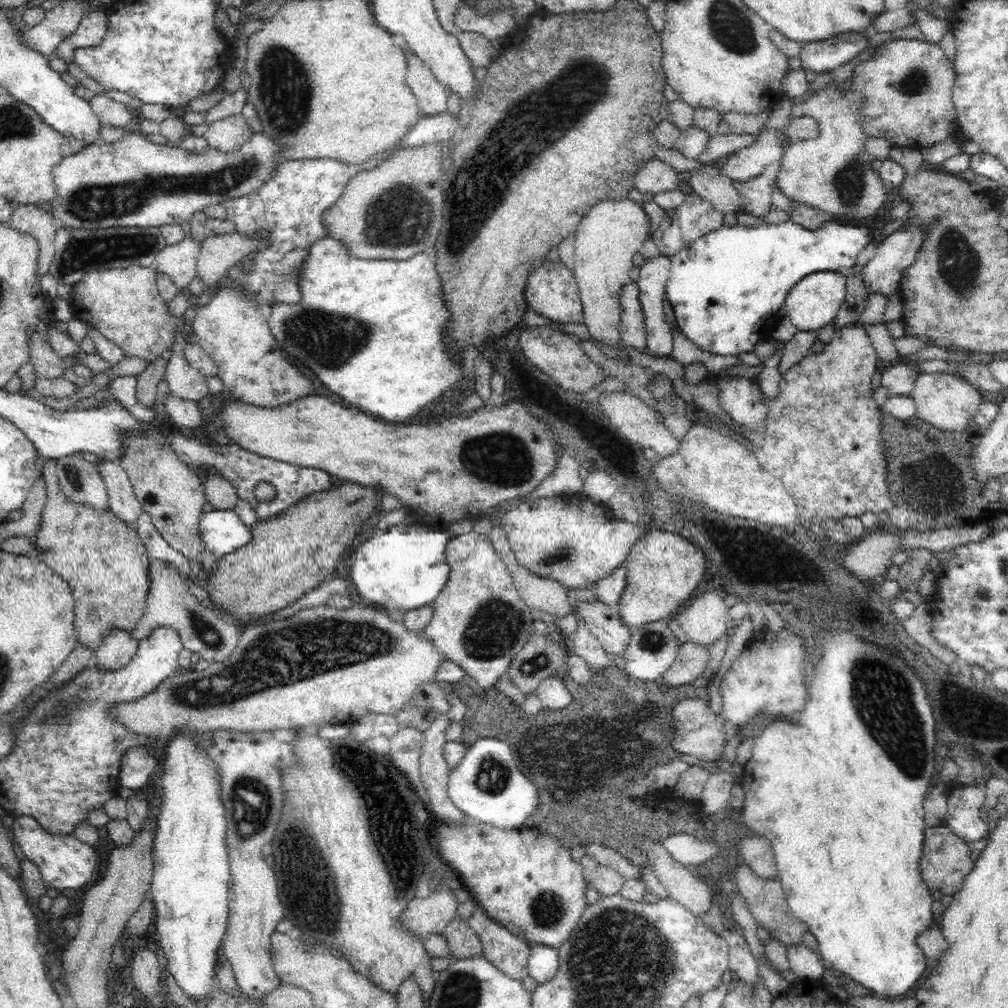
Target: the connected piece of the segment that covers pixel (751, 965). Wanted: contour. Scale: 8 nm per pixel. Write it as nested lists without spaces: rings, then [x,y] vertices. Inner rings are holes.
[[[736,926],[724,929],[721,937],[728,945],[729,970],[736,972],[739,980],[742,980],[749,988],[754,988],[756,978],[759,976],[759,964],[746,938]]]

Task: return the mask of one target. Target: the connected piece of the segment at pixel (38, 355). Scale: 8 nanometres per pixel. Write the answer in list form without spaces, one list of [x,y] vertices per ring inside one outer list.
[[[30,334],[30,362],[37,377],[48,380],[62,380],[67,367],[48,344],[39,340],[39,334]]]

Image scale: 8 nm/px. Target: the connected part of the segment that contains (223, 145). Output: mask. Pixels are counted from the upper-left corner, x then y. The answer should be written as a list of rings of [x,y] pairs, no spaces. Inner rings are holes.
[[[238,114],[213,122],[203,138],[210,149],[229,154],[242,149],[244,144],[249,142],[250,136],[250,127],[244,122],[241,114]]]

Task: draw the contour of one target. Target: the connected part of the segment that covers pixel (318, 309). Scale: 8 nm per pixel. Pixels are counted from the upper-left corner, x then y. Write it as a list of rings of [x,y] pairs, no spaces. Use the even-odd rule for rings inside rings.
[[[322,237],[316,240],[305,252],[298,276],[298,292],[300,300],[295,303],[284,303],[280,301],[271,304],[272,310],[269,312],[267,323],[272,333],[276,346],[285,355],[285,358],[302,370],[312,372],[314,378],[318,378],[330,392],[340,396],[342,400],[350,402],[355,409],[364,414],[369,414],[374,418],[382,418],[382,421],[402,422],[404,418],[411,417],[418,408],[428,406],[445,390],[464,386],[466,380],[463,378],[463,365],[457,364],[451,354],[445,350],[445,340],[442,339],[442,328],[447,319],[447,310],[443,305],[443,300],[439,296],[440,280],[437,279],[436,265],[426,253],[418,253],[408,260],[358,260],[347,254],[347,248],[336,242],[334,238]]]

